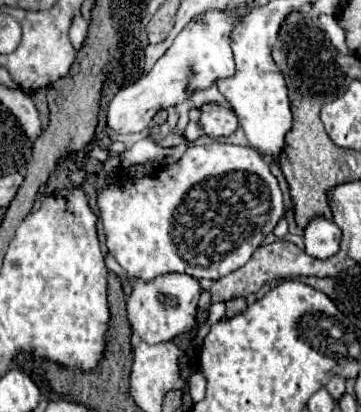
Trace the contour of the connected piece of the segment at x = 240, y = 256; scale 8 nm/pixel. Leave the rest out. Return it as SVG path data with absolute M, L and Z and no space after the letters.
M210 142L190 146L176 164L160 168L154 176L122 178L98 190L100 220L106 232L108 254L126 270L128 280L150 282L164 274L188 274L196 280L218 280L248 262L262 240L284 216L284 194L258 150Z

